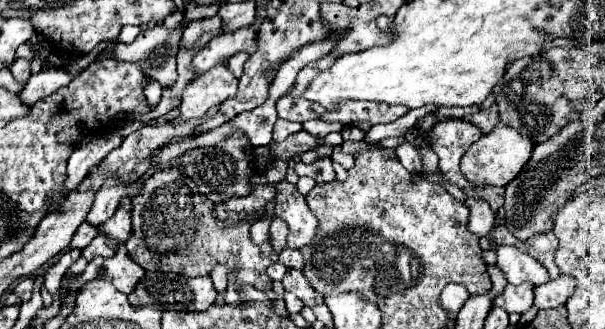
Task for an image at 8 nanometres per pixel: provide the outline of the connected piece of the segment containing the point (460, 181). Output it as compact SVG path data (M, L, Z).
M459 118L437 120L427 132L427 142L439 156L441 174L459 188L469 186L460 171L461 156L469 150L469 140L477 140L481 134L483 132L475 124Z

